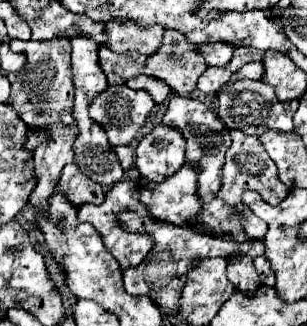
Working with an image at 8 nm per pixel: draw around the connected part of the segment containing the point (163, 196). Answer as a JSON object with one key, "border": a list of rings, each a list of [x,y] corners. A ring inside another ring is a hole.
{"border":[[[184,163],[184,167],[180,167],[172,179],[164,179],[164,183],[144,185],[140,189],[140,201],[156,219],[190,227],[200,215],[196,179],[196,167],[192,167],[192,163]]]}

